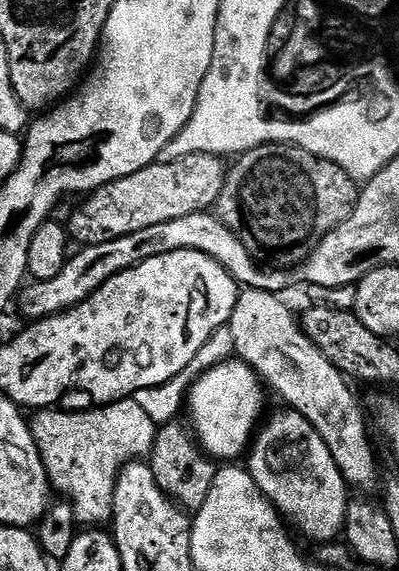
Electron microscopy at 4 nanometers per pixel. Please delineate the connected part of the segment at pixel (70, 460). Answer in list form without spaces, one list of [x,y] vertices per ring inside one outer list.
[[[121,398],[117,402],[111,402],[106,404],[101,404],[95,407],[92,407],[93,410],[85,410],[83,412],[59,412],[60,409],[57,408],[43,408],[39,411],[36,411],[34,418],[30,419],[30,430],[32,432],[32,438],[36,442],[36,446],[40,450],[40,456],[45,464],[45,470],[48,473],[50,485],[54,491],[59,490],[60,495],[66,496],[68,501],[72,504],[72,510],[75,512],[76,520],[80,525],[83,525],[87,528],[97,528],[103,525],[106,525],[113,516],[114,508],[114,492],[115,484],[118,480],[118,474],[126,463],[131,461],[138,461],[148,457],[150,451],[153,450],[155,436],[157,435],[159,426],[151,420],[143,407],[139,405],[138,402],[135,402],[133,398]]]

